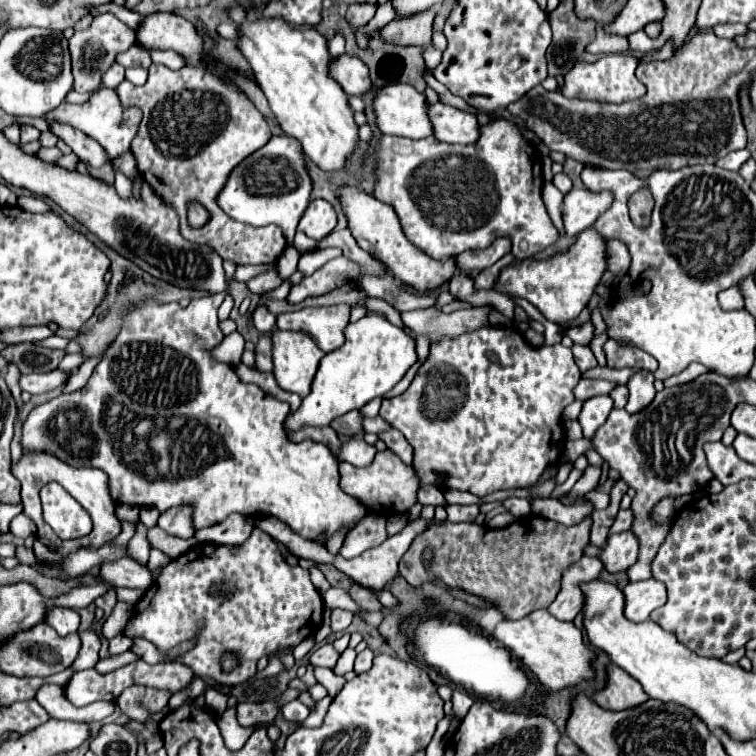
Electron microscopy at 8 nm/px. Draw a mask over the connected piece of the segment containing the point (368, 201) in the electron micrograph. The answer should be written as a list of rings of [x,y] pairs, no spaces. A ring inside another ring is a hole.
[[[351,185],[341,187],[337,191],[337,199],[343,207],[345,217],[347,217],[349,231],[353,233],[355,241],[363,247],[363,251],[369,251],[371,257],[383,261],[395,277],[399,277],[403,283],[411,285],[415,291],[423,293],[423,291],[429,291],[429,289],[437,289],[439,285],[449,281],[455,273],[459,273],[453,259],[435,261],[435,259],[427,257],[423,251],[415,249],[415,245],[411,245],[407,241],[407,237],[405,237],[405,233],[399,225],[399,217],[391,209],[391,205],[381,203],[373,195],[365,193],[361,187],[351,187]]]

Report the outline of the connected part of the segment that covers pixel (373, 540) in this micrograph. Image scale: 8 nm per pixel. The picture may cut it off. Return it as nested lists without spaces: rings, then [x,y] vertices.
[[[383,515],[363,517],[361,523],[357,523],[357,527],[353,527],[346,535],[339,554],[345,559],[352,559],[371,547],[381,545],[387,539],[385,523],[387,523],[387,517]]]

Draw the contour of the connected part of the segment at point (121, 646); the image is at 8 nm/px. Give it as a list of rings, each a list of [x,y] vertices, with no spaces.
[[[121,634],[109,641],[109,652],[112,655],[117,655],[130,650],[132,645],[132,639],[128,638],[124,634]]]

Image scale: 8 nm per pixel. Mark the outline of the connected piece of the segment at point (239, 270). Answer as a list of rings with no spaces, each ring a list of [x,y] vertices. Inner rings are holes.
[[[277,261],[266,264],[266,265],[241,265],[237,266],[236,271],[234,273],[233,279],[239,282],[247,282],[251,278],[255,277],[255,275],[259,275],[259,273],[263,273],[269,269],[276,267]]]

